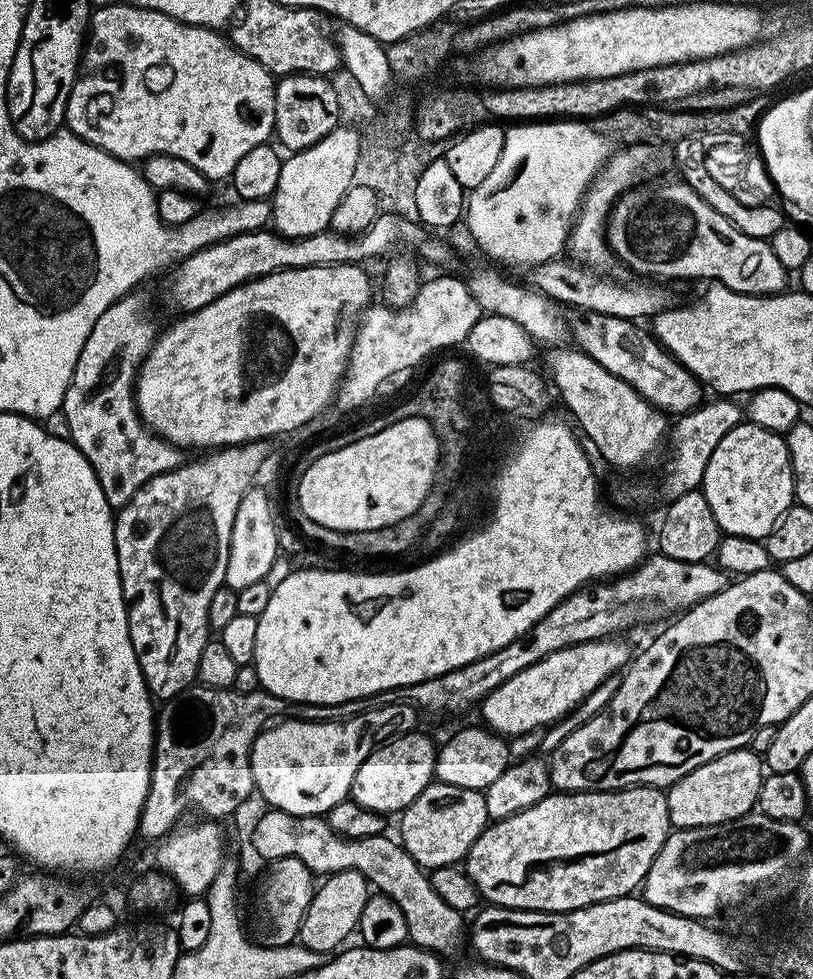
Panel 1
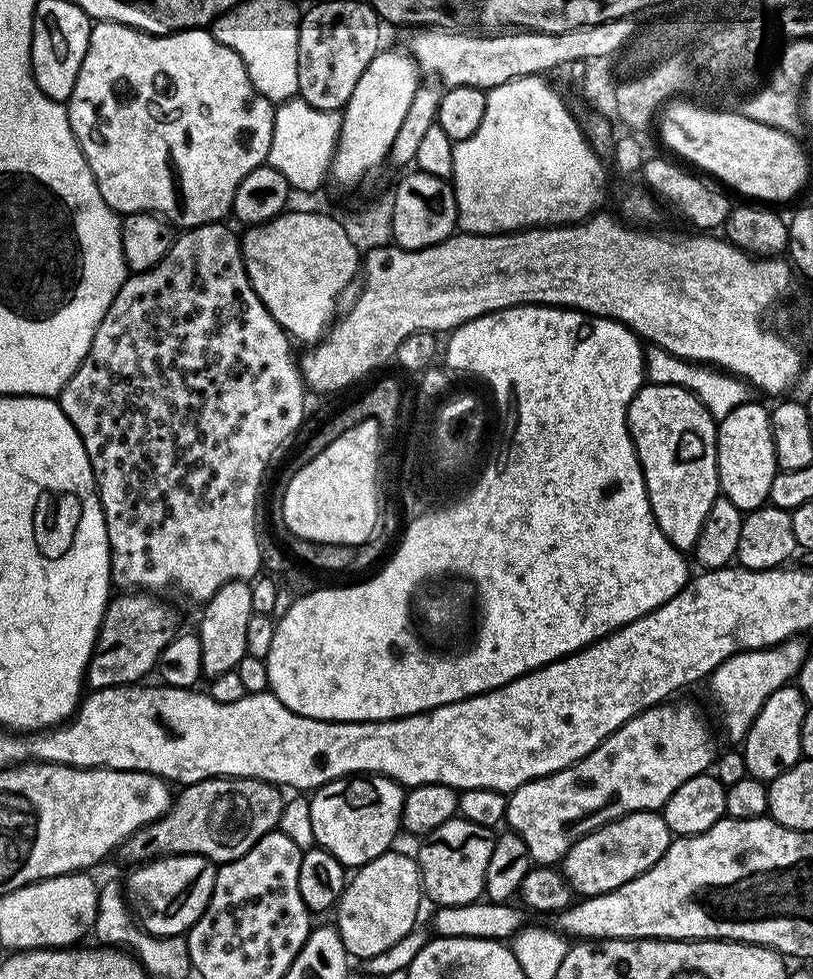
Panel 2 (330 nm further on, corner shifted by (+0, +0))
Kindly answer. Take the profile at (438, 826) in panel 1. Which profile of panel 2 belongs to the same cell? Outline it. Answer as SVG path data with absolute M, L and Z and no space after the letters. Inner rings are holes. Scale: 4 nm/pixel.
M453 818L423 837L421 844L424 845L420 848L418 863L422 888L437 900L437 905L471 904L484 896L486 866L490 866L490 854L494 854L496 845L493 829Z

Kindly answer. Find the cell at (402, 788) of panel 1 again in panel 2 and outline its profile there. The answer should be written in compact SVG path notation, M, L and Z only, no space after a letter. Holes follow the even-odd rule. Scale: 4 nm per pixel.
M357 774L349 776L343 780L331 780L330 783L324 784L321 788L315 789L311 793L312 801L308 804L308 824L312 827L312 836L319 847L325 848L330 854L334 854L334 858L338 858L338 862L347 866L349 869L355 870L362 867L366 862L370 862L374 858L378 858L383 852L389 851L393 847L392 839L399 833L402 828L402 810L404 809L405 789L396 781L391 780L389 776L378 776L375 774Z

